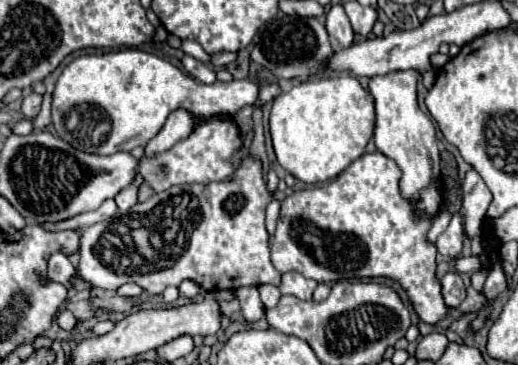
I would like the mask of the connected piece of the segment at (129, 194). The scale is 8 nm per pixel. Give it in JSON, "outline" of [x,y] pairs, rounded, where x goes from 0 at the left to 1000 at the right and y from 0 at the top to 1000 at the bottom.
{"outline":[[[263,474],[259,501],[251,501],[251,512],[236,518],[236,523],[220,540],[220,551],[224,551],[224,556],[228,556],[228,567],[232,567],[232,578],[247,578],[255,562],[263,562],[263,551],[266,551],[266,518],[270,518],[270,507],[274,507],[274,501],[278,501],[274,479],[270,479],[270,474]]]}

